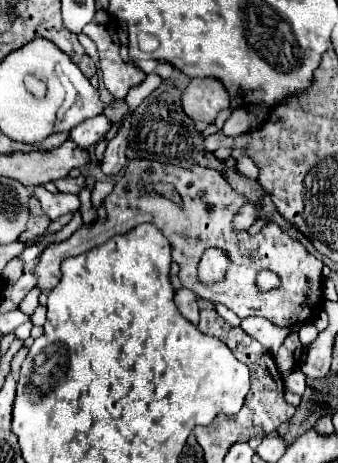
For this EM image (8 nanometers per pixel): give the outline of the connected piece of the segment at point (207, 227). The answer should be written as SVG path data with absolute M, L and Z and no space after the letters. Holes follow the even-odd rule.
M132 160L122 176L122 180L116 182L114 190L104 200L108 218L96 220L92 226L78 228L68 240L60 244L48 246L42 256L36 260L34 272L38 278L38 288L52 290L60 282L60 264L66 258L84 254L104 242L108 242L116 234L128 234L138 224L150 222L162 234L168 238L172 248L172 262L180 266L178 278L184 288L194 290L198 298L222 302L228 306L238 318L248 316L262 316L270 320L276 326L292 326L292 324L308 324L314 322L318 312L322 310L322 262L306 252L306 248L300 242L294 242L290 236L286 236L276 224L264 226L256 236L248 236L248 232L234 232L232 230L232 218L238 212L240 206L246 204L246 198L236 194L230 184L210 168L176 168L166 166L158 162L148 160ZM148 182L170 182L170 184L186 184L186 190L180 190L180 194L190 194L184 200L184 206L176 206L174 202L158 196L158 194L142 194L144 184ZM204 192L200 198L198 194ZM206 248L220 248L230 256L230 270L226 270L224 282L220 282L218 288L204 286L198 276L196 268ZM260 270L272 270L280 276L280 288L272 292L258 292L254 286L256 274ZM198 286L198 288L192 288Z

